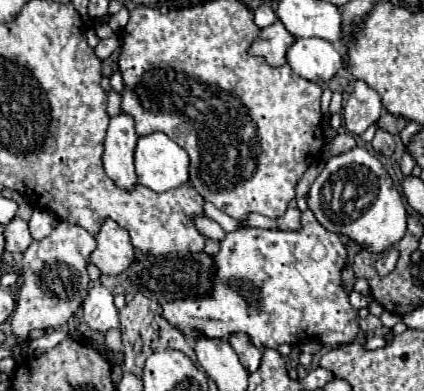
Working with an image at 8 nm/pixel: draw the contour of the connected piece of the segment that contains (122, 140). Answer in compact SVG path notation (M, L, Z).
M119 113L111 117L107 135L105 135L105 151L103 151L103 167L109 179L113 179L119 187L133 187L137 183L135 167L133 167L133 151L137 143L137 131L131 115Z

